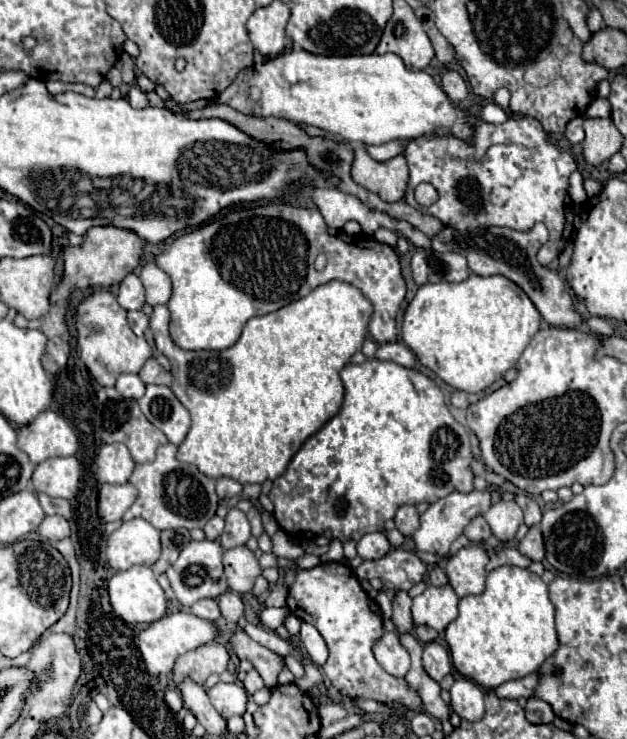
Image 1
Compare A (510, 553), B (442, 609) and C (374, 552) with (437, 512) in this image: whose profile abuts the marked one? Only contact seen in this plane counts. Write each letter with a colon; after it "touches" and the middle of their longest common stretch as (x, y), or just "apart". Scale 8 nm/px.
A: apart
B: apart
C: apart

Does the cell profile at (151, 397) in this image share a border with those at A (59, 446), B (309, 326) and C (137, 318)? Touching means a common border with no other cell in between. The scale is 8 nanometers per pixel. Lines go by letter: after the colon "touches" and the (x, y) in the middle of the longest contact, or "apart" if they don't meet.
A: apart
B: touches (186, 409)
C: apart

